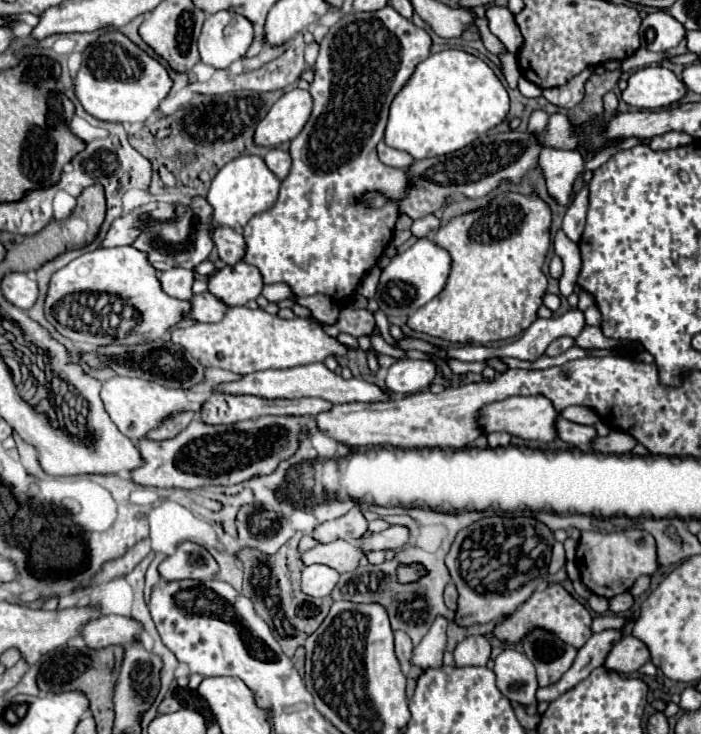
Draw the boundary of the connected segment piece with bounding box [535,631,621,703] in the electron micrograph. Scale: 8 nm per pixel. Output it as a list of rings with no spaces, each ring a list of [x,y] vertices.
[[[601,631],[601,633],[593,633],[591,639],[587,641],[587,645],[583,645],[577,651],[577,657],[571,665],[571,669],[567,673],[563,673],[563,677],[555,683],[555,685],[547,685],[547,687],[539,687],[537,689],[537,701],[555,701],[559,695],[563,695],[565,691],[573,689],[579,681],[583,681],[595,667],[601,667],[607,659],[607,653],[611,651],[611,647],[621,639],[621,631]]]

